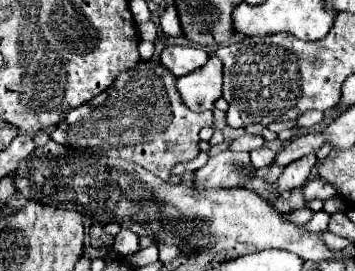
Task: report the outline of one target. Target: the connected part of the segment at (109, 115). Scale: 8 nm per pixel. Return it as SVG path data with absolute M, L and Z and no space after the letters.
M140 61L132 71L124 71L124 75L118 75L116 83L108 87L108 91L102 91L88 103L84 103L78 109L72 109L66 119L50 133L50 139L72 149L92 149L96 155L106 155L106 157L120 157L132 163L142 165L144 169L152 171L154 175L162 177L164 181L170 179L170 171L176 163L192 161L198 157L198 133L202 127L208 127L212 123L212 113L194 113L188 107L184 107L180 95L176 93L174 87L176 77L162 67L160 63L152 61Z

